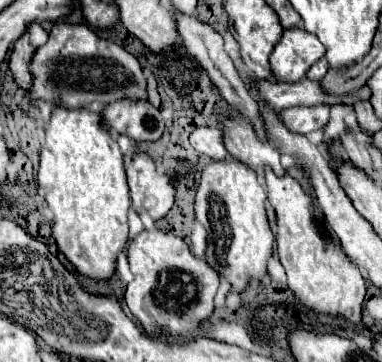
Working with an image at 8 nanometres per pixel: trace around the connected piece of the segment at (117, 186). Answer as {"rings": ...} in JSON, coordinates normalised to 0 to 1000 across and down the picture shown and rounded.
{"rings":[[[141,293],[94,508],[120,525],[115,552],[141,591],[136,657],[152,691],[204,757],[246,779],[283,779],[304,751],[304,713],[335,669],[340,536],[319,420],[262,354],[262,315]]]}

